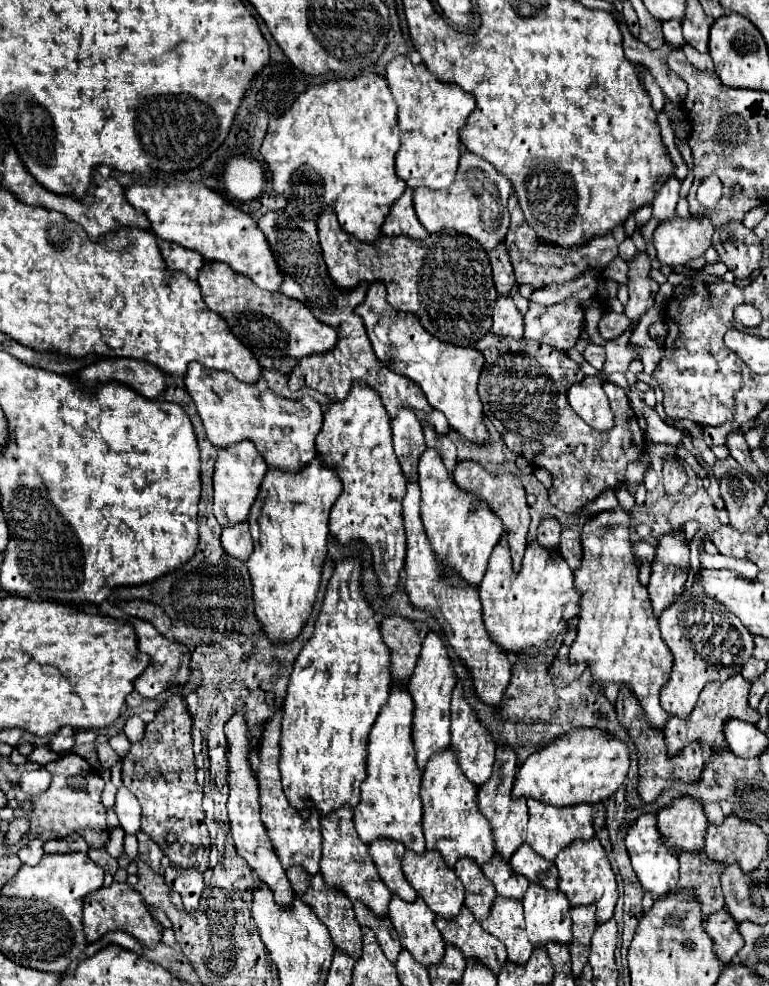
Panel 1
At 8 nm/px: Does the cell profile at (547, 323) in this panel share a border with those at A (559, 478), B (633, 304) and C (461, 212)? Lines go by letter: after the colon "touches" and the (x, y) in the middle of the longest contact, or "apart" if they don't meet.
A: touches (545, 344)
B: apart
C: apart

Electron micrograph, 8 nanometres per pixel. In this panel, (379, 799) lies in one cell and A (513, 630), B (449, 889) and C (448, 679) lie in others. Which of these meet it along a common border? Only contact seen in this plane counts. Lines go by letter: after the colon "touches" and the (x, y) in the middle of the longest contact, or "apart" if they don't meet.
A: apart
B: touches (415, 851)
C: touches (411, 727)

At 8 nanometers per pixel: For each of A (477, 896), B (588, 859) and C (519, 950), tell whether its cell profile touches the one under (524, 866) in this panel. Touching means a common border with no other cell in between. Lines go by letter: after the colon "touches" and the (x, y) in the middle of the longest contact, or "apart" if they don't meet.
A: apart
B: touches (557, 873)
C: apart

